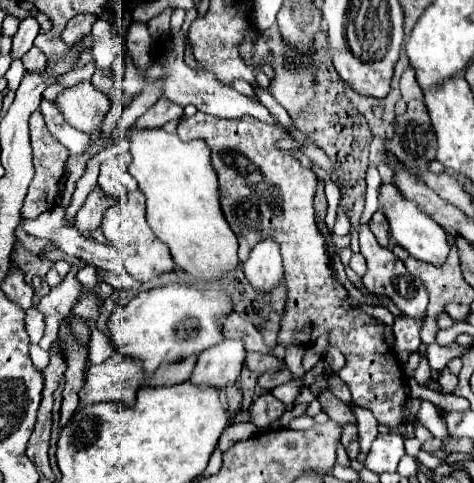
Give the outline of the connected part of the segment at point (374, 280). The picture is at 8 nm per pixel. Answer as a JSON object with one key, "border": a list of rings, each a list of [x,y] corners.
{"border":[[[363,226],[361,228],[361,236],[359,236],[359,244],[361,244],[361,254],[365,256],[367,260],[367,272],[365,276],[361,278],[363,286],[373,292],[373,294],[379,294],[379,296],[387,296],[389,300],[393,300],[393,304],[409,318],[415,318],[415,320],[421,320],[425,316],[425,310],[427,310],[427,302],[429,302],[429,296],[427,296],[427,290],[423,288],[423,282],[415,276],[411,276],[405,268],[405,264],[387,248],[381,248],[373,236],[373,232]]]}

